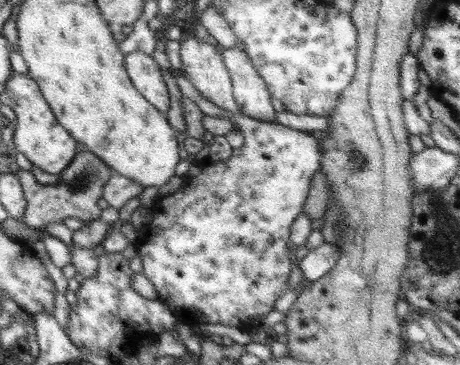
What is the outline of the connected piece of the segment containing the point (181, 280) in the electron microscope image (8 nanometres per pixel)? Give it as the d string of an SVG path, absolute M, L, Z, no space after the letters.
M173 69L170 71L171 76L175 78L179 92L185 98L195 102L197 107L207 116L224 117L234 121L238 127L238 132L243 135L244 144L242 147L233 148L233 155L227 161L217 161L217 163L205 163L198 176L187 175L184 179L183 186L175 193L169 196L158 197L155 206L152 209L152 214L149 217L148 223L138 228L137 242L135 244L136 255L141 258L143 265L143 275L153 283L158 294L158 301L167 306L169 311L176 317L177 320L187 323L187 325L197 324L223 324L241 329L241 331L250 331L258 324L258 318L262 315L273 311L273 306L276 301L281 298L288 290L287 283L289 275L291 275L291 258L289 257L290 249L287 248L287 243L290 242L291 224L296 220L298 215L303 213L303 206L308 194L308 189L312 183L312 177L318 173L321 163L321 154L319 154L320 140L307 134L305 131L292 129L283 126L277 122L259 121L247 115L233 115L228 111L224 111L217 107L214 103L201 96L199 91L189 83L184 77L181 70Z

